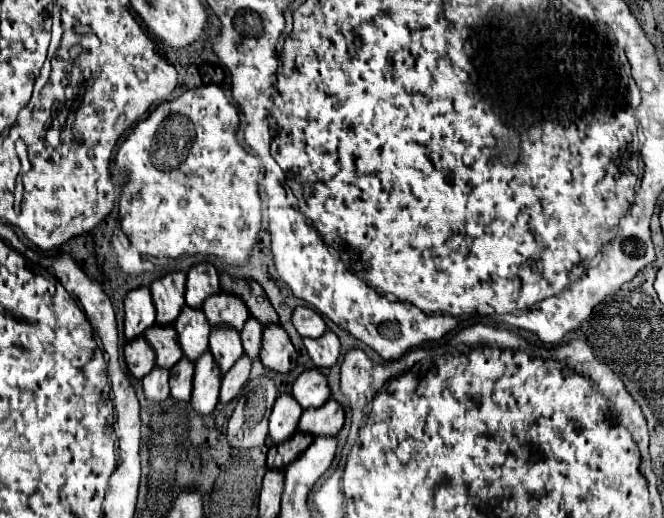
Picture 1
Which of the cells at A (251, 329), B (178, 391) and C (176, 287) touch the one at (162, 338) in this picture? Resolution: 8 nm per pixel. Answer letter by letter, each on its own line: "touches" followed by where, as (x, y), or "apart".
A: apart
B: touches (177, 362)
C: touches (163, 325)

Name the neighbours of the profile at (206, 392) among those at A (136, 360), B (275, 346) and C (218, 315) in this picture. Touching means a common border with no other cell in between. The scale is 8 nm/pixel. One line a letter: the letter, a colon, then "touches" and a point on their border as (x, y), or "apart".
A: apart
B: apart
C: apart

